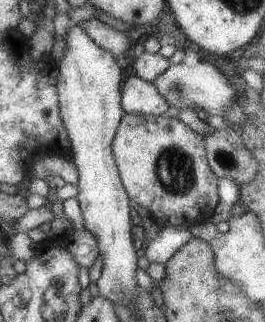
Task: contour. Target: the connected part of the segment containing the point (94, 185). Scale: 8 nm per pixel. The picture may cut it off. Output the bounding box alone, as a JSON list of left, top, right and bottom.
[58,26,142,305]

